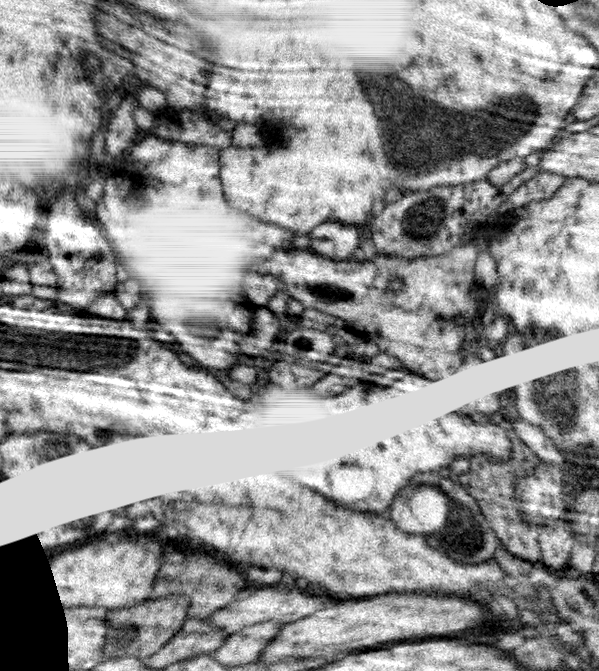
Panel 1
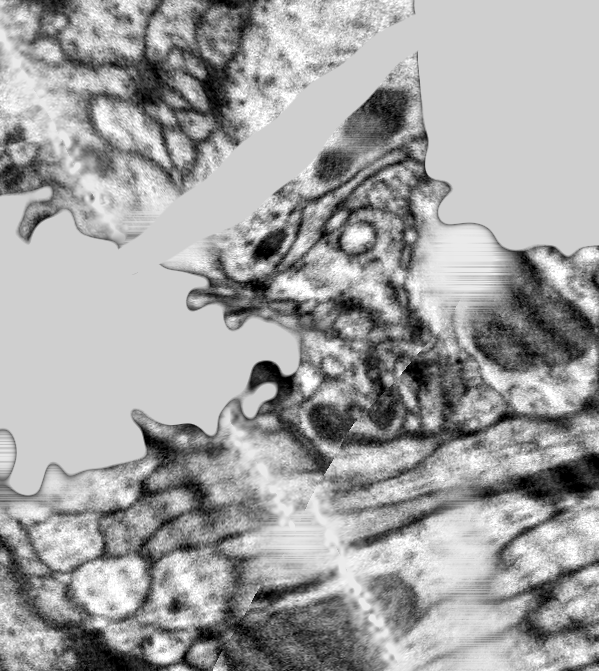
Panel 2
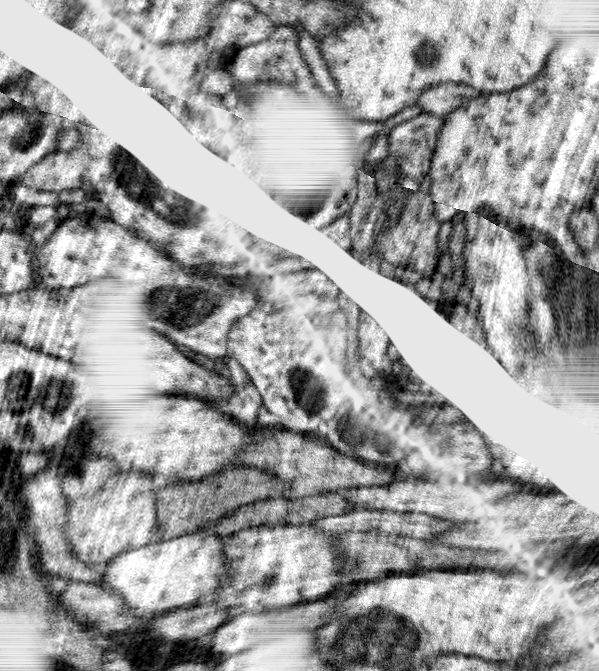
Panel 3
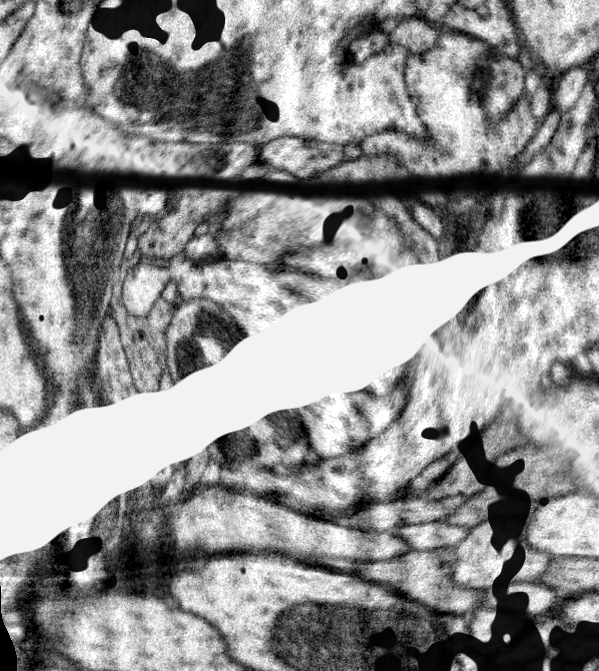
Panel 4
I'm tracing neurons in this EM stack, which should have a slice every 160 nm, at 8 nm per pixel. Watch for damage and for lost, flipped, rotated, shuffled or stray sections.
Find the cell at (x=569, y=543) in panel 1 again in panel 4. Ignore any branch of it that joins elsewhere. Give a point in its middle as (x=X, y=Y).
(x=113, y=369)

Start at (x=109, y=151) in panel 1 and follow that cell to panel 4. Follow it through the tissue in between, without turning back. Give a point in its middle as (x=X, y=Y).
(x=497, y=31)

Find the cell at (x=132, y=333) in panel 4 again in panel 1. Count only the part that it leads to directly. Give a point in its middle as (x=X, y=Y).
(x=491, y=483)

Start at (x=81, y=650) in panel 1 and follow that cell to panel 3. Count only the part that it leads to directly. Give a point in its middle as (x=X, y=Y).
(x=122, y=515)

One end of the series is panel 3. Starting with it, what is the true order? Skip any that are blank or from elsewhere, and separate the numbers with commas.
3, 2, 4, 1

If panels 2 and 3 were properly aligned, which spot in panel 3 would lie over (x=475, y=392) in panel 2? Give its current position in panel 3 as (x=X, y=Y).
(x=467, y=458)

